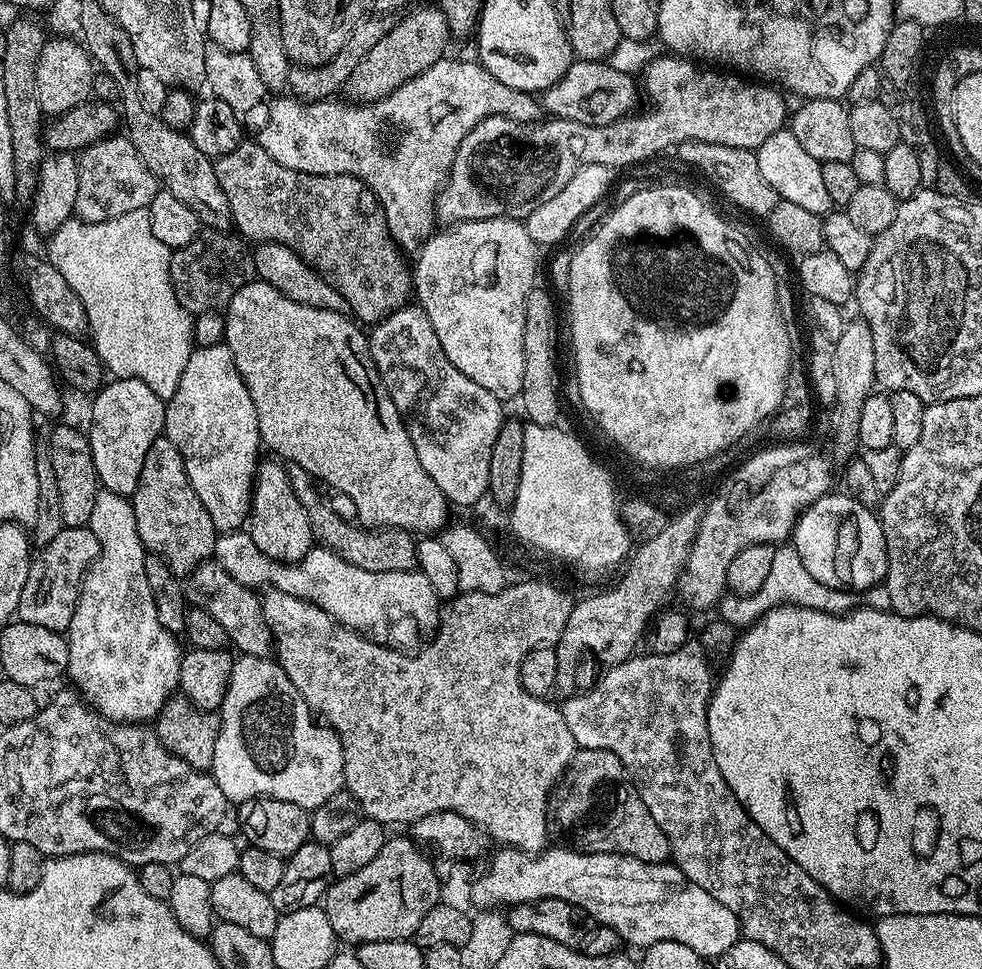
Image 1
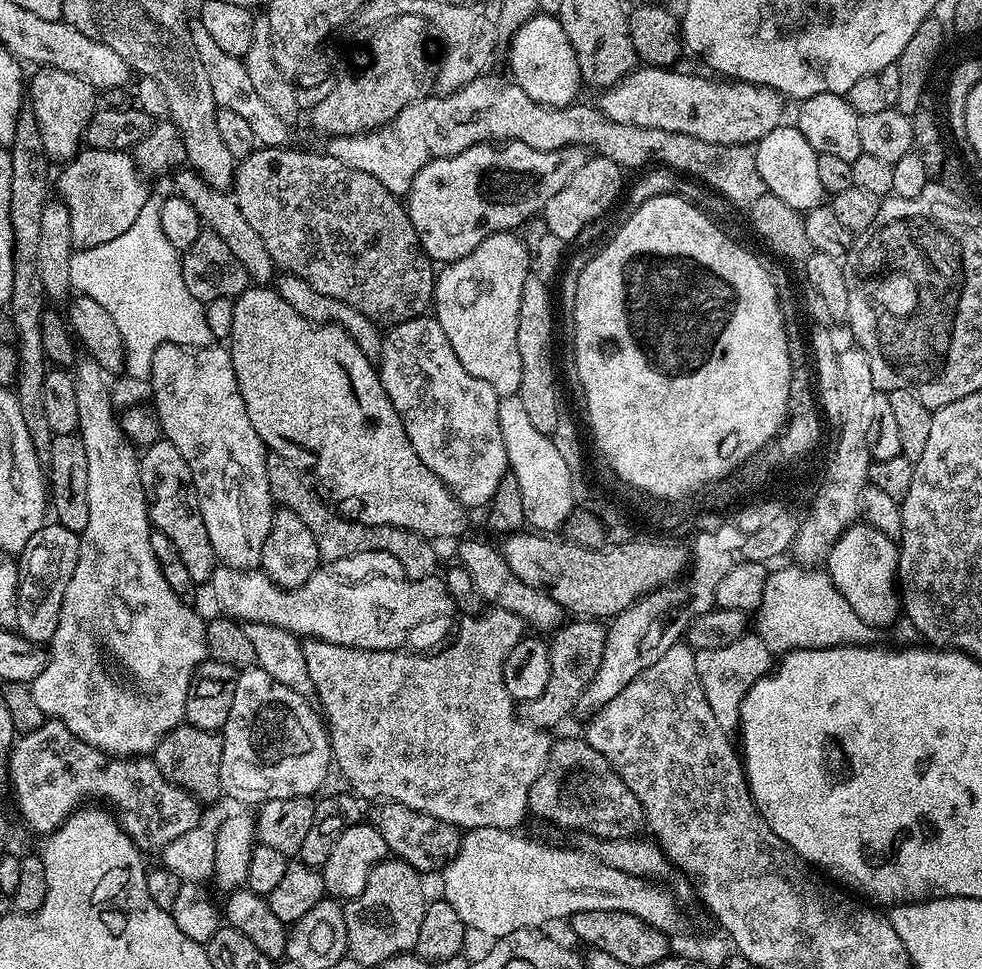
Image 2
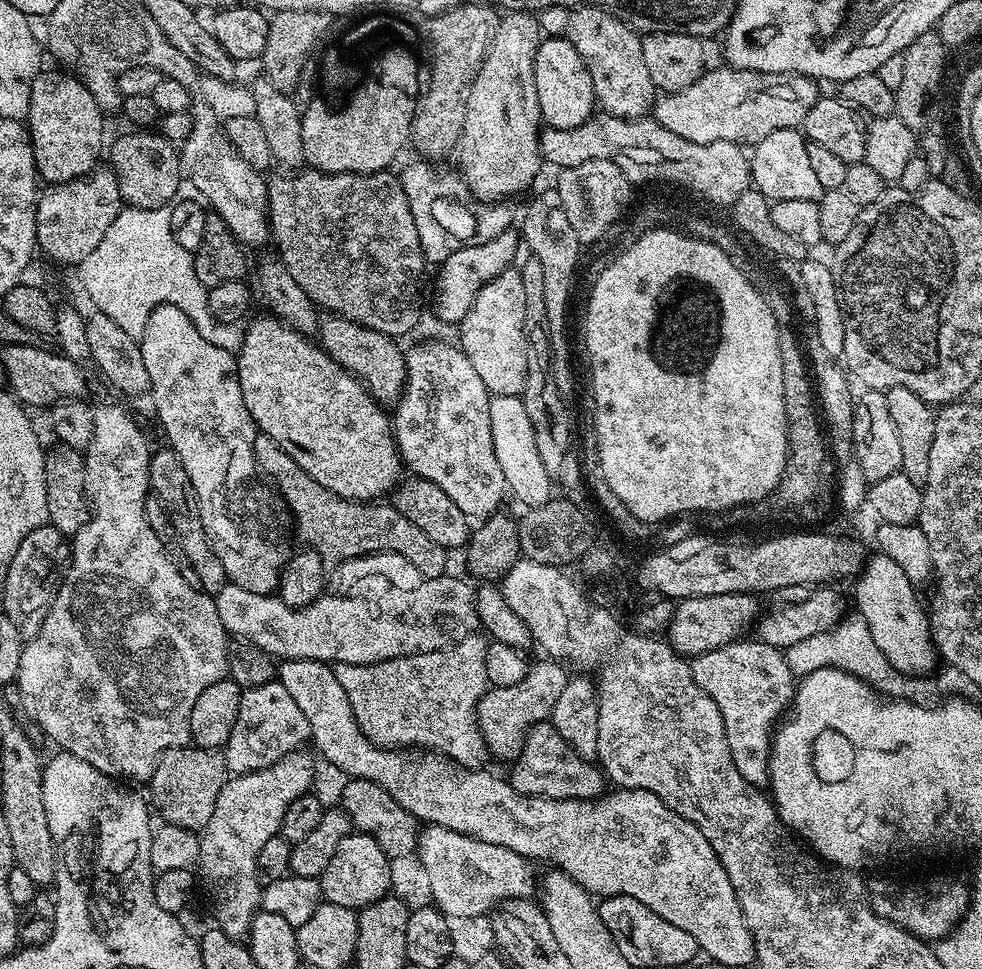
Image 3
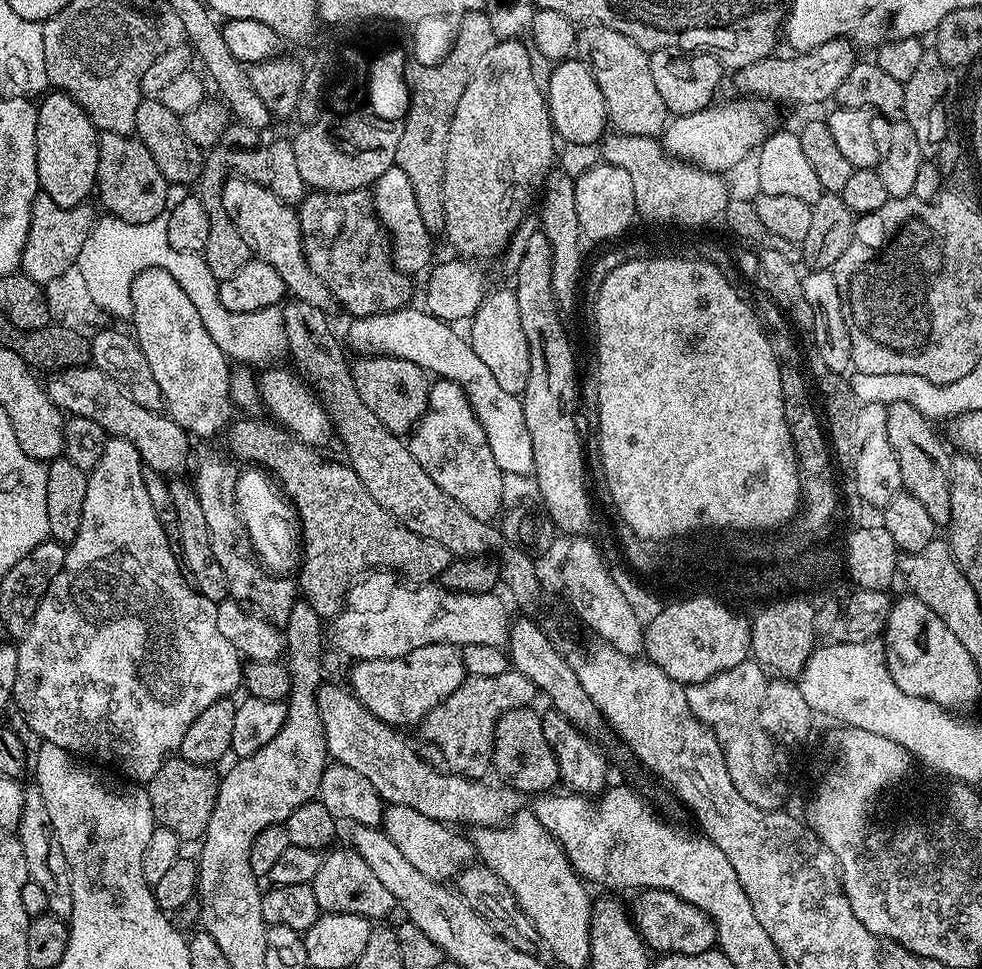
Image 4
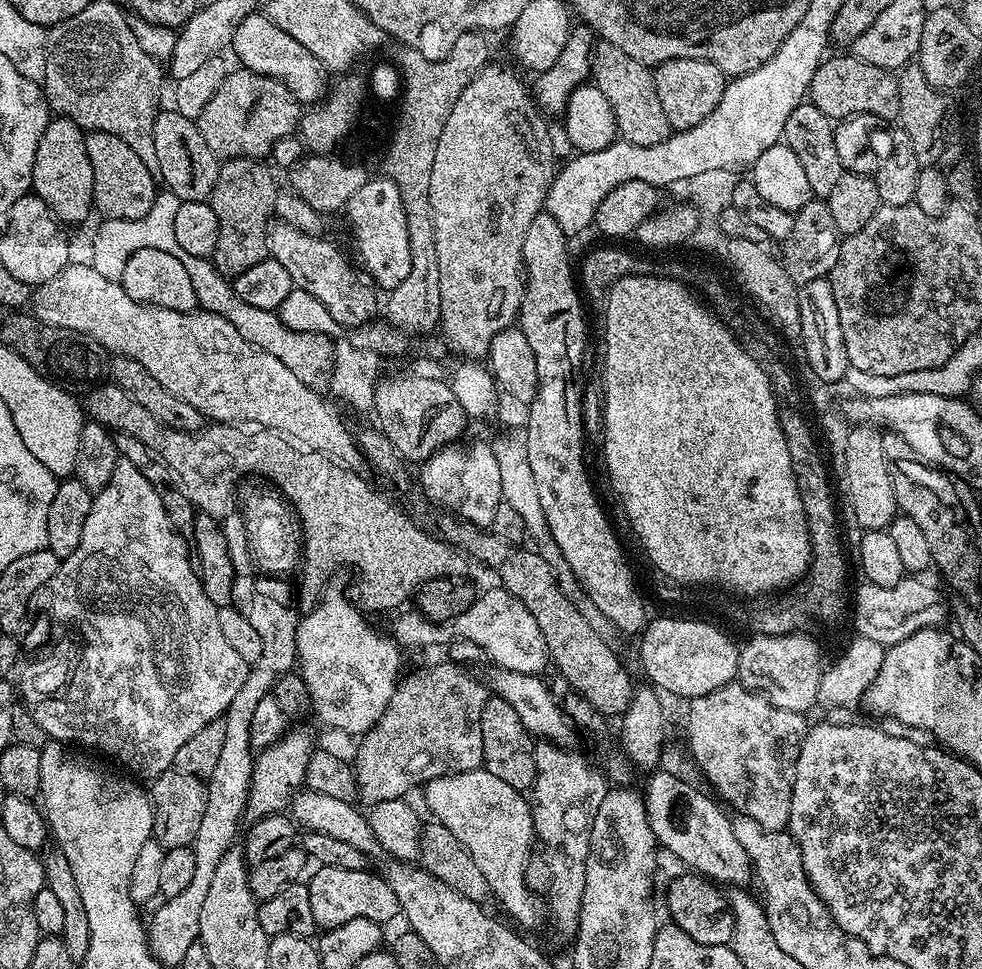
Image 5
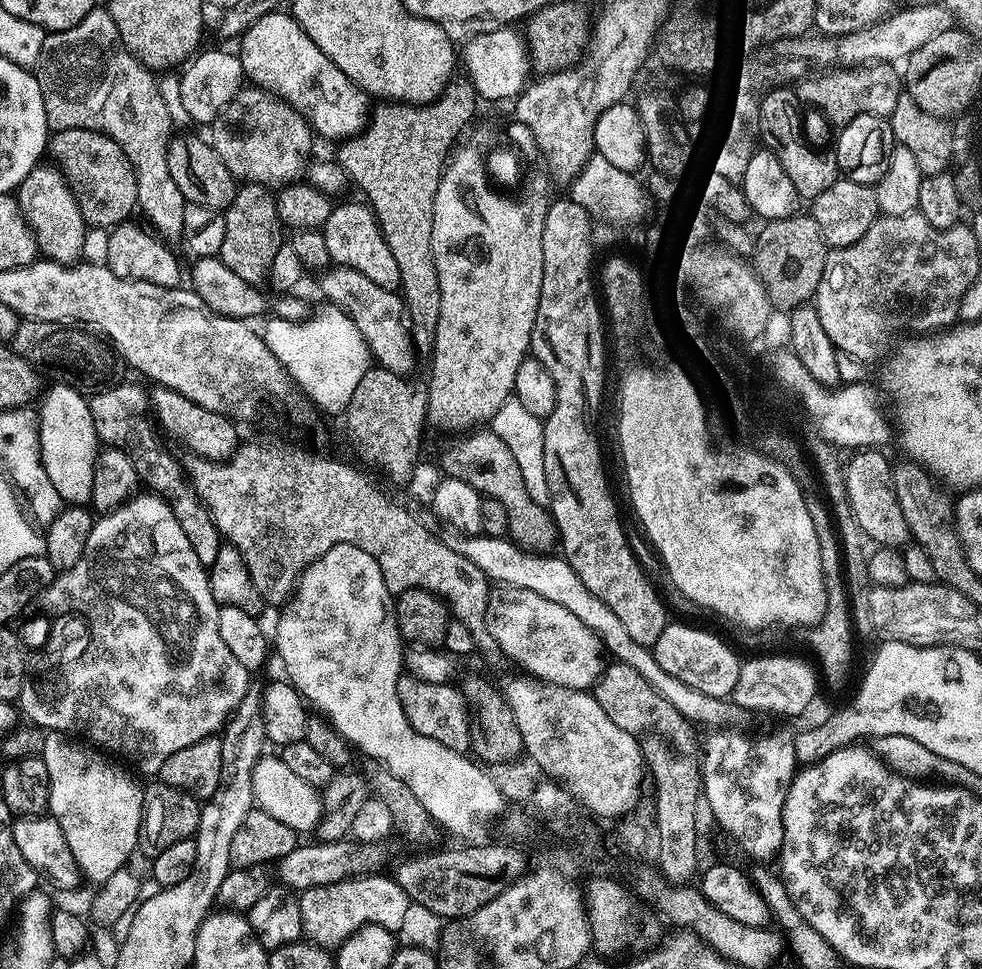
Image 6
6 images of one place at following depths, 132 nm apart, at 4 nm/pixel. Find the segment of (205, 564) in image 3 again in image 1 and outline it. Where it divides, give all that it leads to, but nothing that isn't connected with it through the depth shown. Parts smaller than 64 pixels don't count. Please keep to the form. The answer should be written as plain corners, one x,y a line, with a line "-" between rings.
159,436
147,451
141,477
138,478
137,488
133,490
130,499
134,510
134,522
138,522
138,538
151,555
161,556
168,564
169,570
176,573
177,577
187,577
215,553
218,533
214,522
202,506
202,498
194,494
190,478
186,478
186,466
182,462
182,454
178,454
178,446
174,446
174,442
170,442
167,436

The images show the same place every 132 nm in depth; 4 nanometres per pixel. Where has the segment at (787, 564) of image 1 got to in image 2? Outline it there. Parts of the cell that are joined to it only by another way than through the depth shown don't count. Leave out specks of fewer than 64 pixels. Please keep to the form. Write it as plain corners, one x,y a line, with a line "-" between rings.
791,566
769,571
762,602
754,616
755,631
773,654
799,648
837,648
847,644
871,645
877,629
854,614
854,606
842,598
827,571
819,567

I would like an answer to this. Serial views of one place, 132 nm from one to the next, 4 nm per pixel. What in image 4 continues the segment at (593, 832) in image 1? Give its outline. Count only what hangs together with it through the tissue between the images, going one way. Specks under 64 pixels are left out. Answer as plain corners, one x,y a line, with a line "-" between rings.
505,707
497,715
501,715
497,720
495,717
494,727
490,732
492,768
516,792
548,794
555,789
552,787
557,787
560,771
556,765
554,750
550,750
550,742
546,742
546,734
542,734
541,713
532,711
531,707

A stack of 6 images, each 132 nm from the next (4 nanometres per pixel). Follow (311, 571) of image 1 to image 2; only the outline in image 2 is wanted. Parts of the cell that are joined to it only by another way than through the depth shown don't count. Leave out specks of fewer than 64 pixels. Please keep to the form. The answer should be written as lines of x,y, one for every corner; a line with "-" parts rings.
218,566
212,575
210,589
212,588
212,596
220,607
219,611
231,619
244,624
278,626
301,638
325,640
338,646
387,652
407,650
412,654
424,654
443,645
449,639
458,616
458,609
450,598
443,579
428,576
424,580
395,580
392,576
376,576
373,580
362,581
361,584
351,584
348,580
339,580
338,577
324,571
317,570
302,586
283,588
274,583
262,570
238,570

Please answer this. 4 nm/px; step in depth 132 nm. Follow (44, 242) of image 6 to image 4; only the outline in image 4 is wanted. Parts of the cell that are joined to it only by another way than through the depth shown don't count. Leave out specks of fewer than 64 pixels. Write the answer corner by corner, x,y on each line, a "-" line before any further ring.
52,90
49,91
43,99
44,98
44,101
39,101
36,109
36,174
40,179
39,191
43,193
43,195
54,198
54,202
58,202
58,206
62,206
63,208
79,208
87,201
84,199
86,199
88,195
90,197
93,195
96,187
96,170
98,168
98,130
90,122
90,118
82,110
82,106
78,102
74,102
74,98
70,98
65,92

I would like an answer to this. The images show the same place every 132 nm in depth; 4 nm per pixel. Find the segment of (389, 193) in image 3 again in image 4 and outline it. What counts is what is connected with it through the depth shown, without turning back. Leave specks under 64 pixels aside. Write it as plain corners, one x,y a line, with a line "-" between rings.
368,190
358,192
317,192
309,191
298,205
300,229
304,235
304,252
312,270
324,280
331,292
331,299
344,303
349,317
377,316
396,312
405,307
412,296
410,276
398,270
392,261
392,242
389,232
381,224
376,214
376,201

